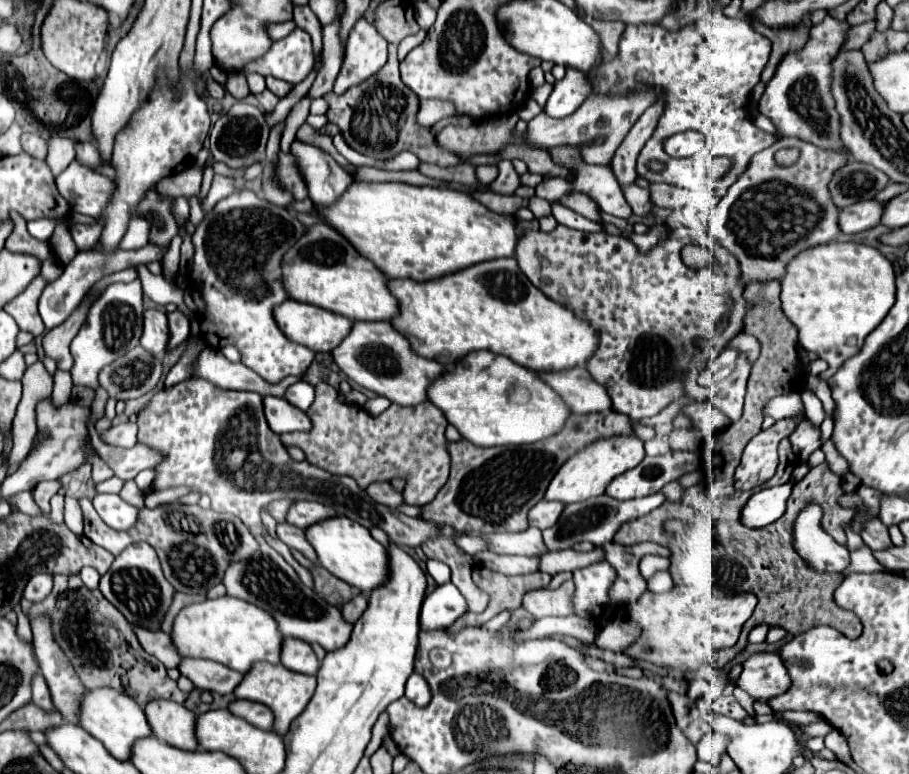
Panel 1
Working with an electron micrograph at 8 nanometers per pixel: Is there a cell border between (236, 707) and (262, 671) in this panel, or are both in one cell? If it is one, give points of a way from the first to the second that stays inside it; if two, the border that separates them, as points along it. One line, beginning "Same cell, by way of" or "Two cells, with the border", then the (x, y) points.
Two cells, with the border (235, 699), (252, 700), (253, 702), (260, 702), (268, 706), (274, 714), (274, 727), (272, 731)

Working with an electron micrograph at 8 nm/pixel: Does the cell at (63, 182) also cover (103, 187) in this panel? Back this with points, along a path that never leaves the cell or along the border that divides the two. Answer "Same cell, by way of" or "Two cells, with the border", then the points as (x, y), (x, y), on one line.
Same cell, by way of (72, 174), (78, 181)

